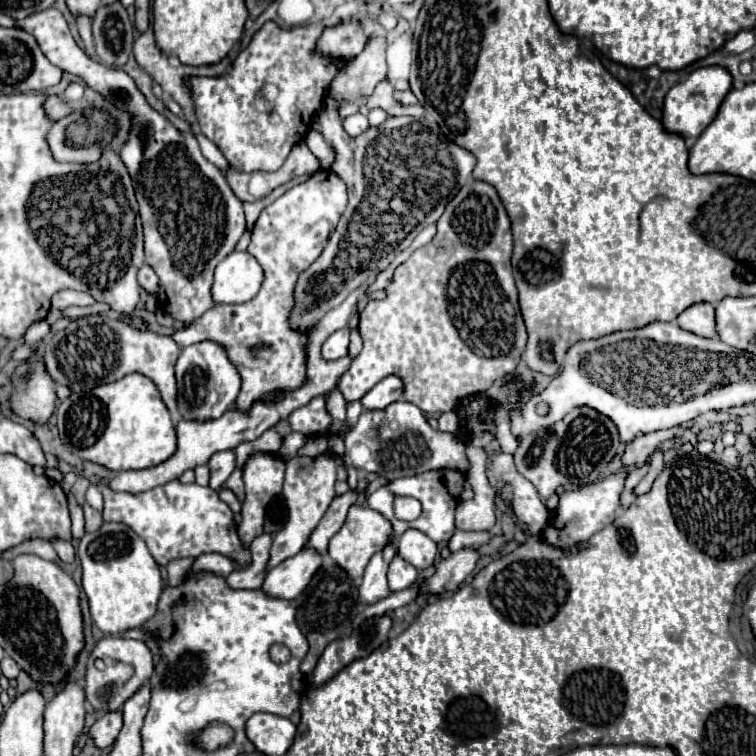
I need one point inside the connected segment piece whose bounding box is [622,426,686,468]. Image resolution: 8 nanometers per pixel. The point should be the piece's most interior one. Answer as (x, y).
(635, 453)

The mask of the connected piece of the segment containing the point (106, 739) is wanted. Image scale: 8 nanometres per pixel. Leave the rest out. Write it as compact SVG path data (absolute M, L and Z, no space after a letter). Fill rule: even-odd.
M114 710L114 712L106 712L94 722L94 726L90 728L90 736L94 738L94 744L98 748L106 748L116 740L120 730L122 730L122 712Z

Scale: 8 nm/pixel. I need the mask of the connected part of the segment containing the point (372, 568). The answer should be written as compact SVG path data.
M396 540L390 542L390 546L386 546L378 554L374 554L374 558L368 562L362 584L358 588L362 604L376 604L392 594L388 588L386 570L388 570L390 560L394 558L394 554L396 554Z

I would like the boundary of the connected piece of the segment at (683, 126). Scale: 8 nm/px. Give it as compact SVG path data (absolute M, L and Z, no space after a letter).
M722 66L696 68L686 80L678 82L664 98L662 126L668 134L678 134L682 138L698 138L714 120L724 96L732 88L732 76Z

